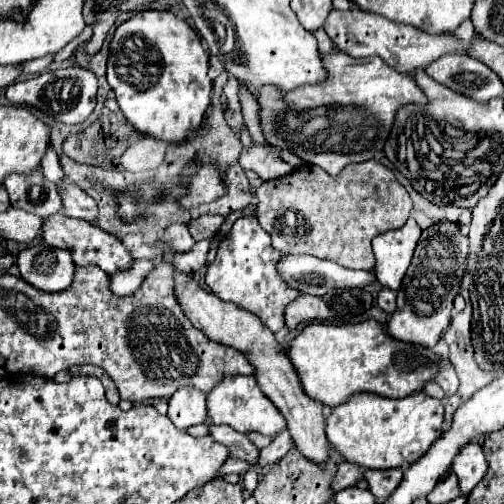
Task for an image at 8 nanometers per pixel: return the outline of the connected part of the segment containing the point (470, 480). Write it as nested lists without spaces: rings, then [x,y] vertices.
[[[474,441],[468,443],[462,449],[462,453],[454,459],[454,465],[452,465],[452,473],[458,477],[460,491],[464,497],[484,479],[486,469],[488,465],[486,465],[480,443],[474,443]]]

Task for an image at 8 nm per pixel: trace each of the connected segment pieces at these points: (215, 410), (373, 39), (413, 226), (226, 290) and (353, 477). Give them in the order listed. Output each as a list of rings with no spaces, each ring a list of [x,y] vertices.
[[[246,375],[224,377],[206,395],[206,407],[208,407],[208,417],[216,425],[230,425],[232,429],[236,429],[240,433],[258,431],[262,435],[276,435],[286,429],[286,419],[282,417],[282,413],[278,413],[276,405],[260,391],[254,377],[246,377]]]
[[[352,7],[348,11],[338,11],[332,9],[324,29],[328,33],[328,37],[332,39],[334,47],[350,57],[382,57],[382,61],[386,61],[386,65],[402,71],[402,73],[412,73],[414,69],[424,69],[430,61],[442,57],[444,53],[464,53],[464,49],[470,45],[470,41],[474,39],[474,29],[472,29],[472,21],[466,19],[456,31],[454,35],[434,35],[430,37],[428,33],[422,33],[420,29],[414,29],[412,25],[398,25],[394,21],[386,21],[386,17],[378,17],[376,13],[362,13],[362,9]]]
[[[408,219],[404,227],[386,231],[374,237],[372,247],[376,255],[376,275],[382,287],[398,289],[402,277],[412,261],[416,243],[420,239],[420,227],[414,219]]]
[[[240,217],[232,231],[220,241],[216,259],[208,265],[206,285],[222,301],[238,303],[240,307],[254,311],[260,321],[273,333],[284,329],[284,309],[300,295],[296,289],[290,289],[282,275],[278,273],[278,261],[284,255],[272,247],[270,235],[260,227],[256,217]]]
[[[342,461],[338,465],[338,469],[336,469],[336,477],[332,481],[332,491],[338,493],[338,491],[342,491],[346,487],[352,487],[360,477],[362,477],[362,471],[360,471],[358,465],[348,463],[348,461]]]

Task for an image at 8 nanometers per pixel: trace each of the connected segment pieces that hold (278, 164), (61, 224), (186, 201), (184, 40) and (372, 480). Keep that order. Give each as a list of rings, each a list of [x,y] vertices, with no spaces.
[[[252,143],[252,147],[240,153],[240,165],[244,169],[256,171],[258,177],[264,181],[276,179],[286,175],[288,171],[294,171],[294,167],[282,161],[274,149],[268,149],[268,145],[260,145],[260,143]]]
[[[56,213],[52,217],[46,217],[42,221],[42,241],[46,245],[52,245],[52,247],[60,247],[60,249],[68,249],[72,253],[72,259],[76,265],[80,267],[86,267],[86,265],[96,265],[100,267],[102,271],[106,271],[108,275],[114,273],[116,269],[124,269],[132,263],[132,257],[130,253],[122,247],[120,239],[116,239],[114,235],[94,227],[92,223],[88,221],[82,221],[82,219],[72,219],[72,217],[66,217],[64,213]]]
[[[214,163],[202,165],[198,173],[194,173],[194,177],[190,179],[186,195],[178,197],[178,205],[190,209],[202,203],[210,203],[216,197],[222,197],[224,193],[226,193],[226,183],[222,181],[222,173],[218,171],[218,167]]]
[[[140,11],[116,27],[106,79],[128,123],[168,143],[184,141],[186,133],[202,123],[210,105],[208,53],[194,27],[170,11]]]
[[[366,469],[364,479],[368,481],[368,491],[376,499],[386,499],[398,487],[398,481],[402,479],[402,469],[386,469],[386,471]]]

